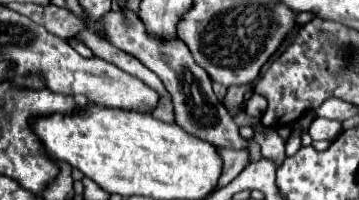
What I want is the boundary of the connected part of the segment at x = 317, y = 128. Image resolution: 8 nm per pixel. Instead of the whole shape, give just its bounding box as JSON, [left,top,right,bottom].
[308,119,342,141]

